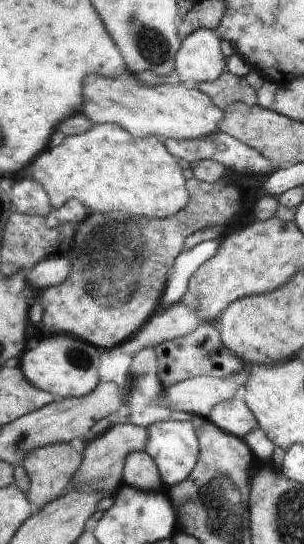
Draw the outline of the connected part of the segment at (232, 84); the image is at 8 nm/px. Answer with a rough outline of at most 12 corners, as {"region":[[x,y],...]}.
{"region":[[225,71],[195,87],[222,110],[231,103],[256,104],[246,77]]}

